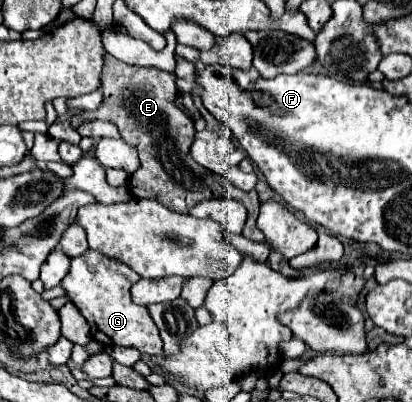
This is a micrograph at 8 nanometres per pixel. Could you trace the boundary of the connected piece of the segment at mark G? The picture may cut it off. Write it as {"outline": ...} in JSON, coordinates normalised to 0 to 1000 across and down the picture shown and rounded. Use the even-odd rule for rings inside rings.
{"outline":[[[216,619],[201,634],[172,644],[172,669],[153,689],[148,714],[158,719],[167,744],[187,759],[197,784],[211,794],[221,813],[221,838],[231,848],[250,858],[323,863],[362,883],[396,883],[396,853],[386,843],[381,813],[357,764],[318,749],[313,719],[333,694],[337,684],[323,669],[313,669],[303,654]]]}

